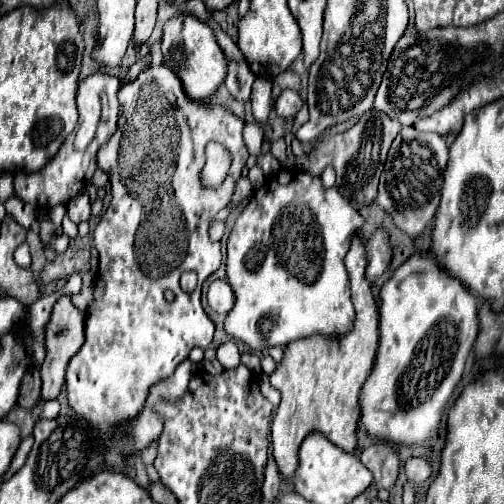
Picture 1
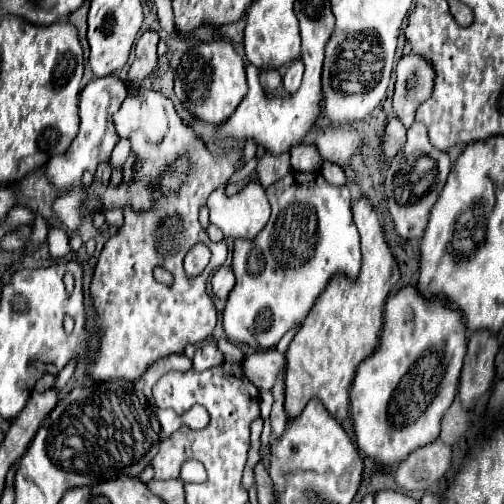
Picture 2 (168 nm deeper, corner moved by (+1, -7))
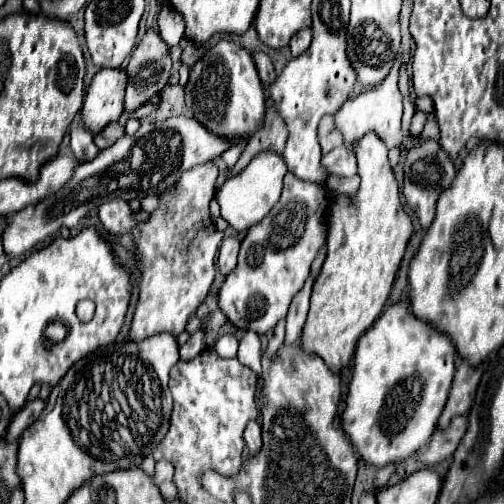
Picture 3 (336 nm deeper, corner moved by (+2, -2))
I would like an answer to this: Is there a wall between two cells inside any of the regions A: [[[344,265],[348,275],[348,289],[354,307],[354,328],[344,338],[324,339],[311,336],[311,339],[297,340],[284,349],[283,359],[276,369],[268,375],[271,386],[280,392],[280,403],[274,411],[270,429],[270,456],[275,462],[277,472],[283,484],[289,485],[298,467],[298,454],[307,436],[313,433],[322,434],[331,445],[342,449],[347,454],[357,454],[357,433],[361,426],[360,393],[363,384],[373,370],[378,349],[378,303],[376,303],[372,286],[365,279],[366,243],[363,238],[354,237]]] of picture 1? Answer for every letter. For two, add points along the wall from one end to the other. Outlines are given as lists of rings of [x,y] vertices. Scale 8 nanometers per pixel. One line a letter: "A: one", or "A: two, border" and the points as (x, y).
A: one

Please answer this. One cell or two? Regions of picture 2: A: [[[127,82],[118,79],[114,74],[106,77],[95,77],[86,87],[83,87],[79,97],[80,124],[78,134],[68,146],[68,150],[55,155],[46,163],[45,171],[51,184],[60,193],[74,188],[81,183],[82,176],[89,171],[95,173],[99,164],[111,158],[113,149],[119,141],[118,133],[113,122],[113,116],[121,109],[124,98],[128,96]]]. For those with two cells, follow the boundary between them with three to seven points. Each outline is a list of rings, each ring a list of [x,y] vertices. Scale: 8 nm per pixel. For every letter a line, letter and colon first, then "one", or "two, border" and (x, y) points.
A: one

